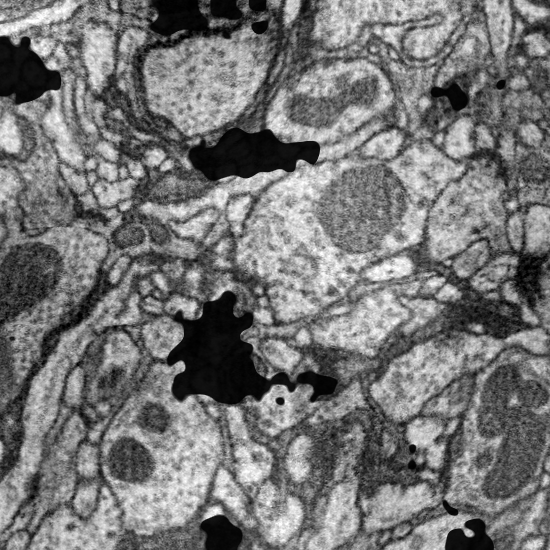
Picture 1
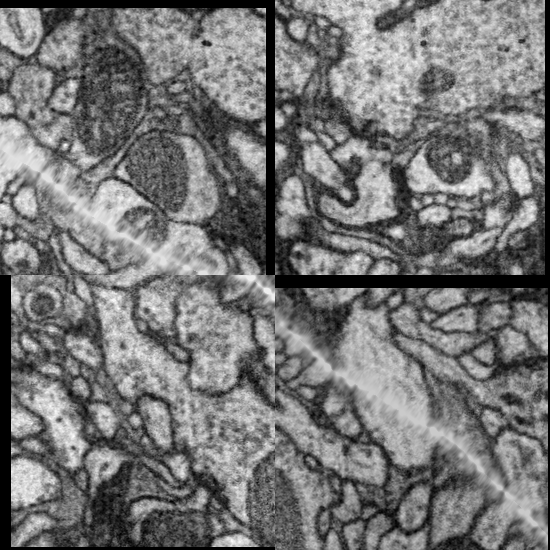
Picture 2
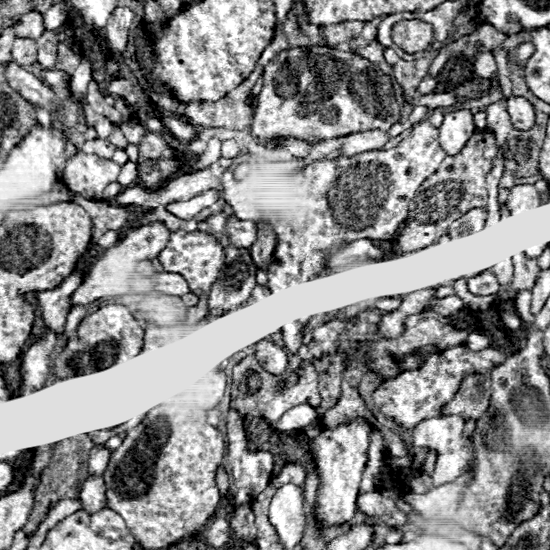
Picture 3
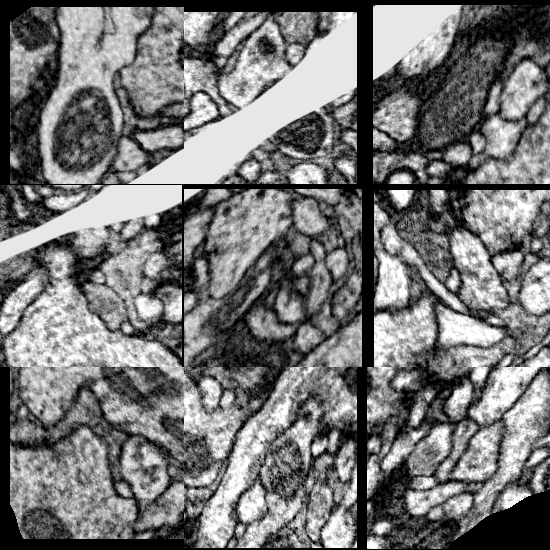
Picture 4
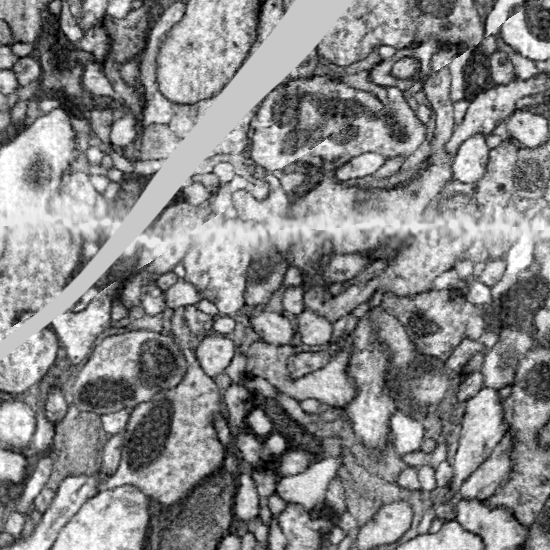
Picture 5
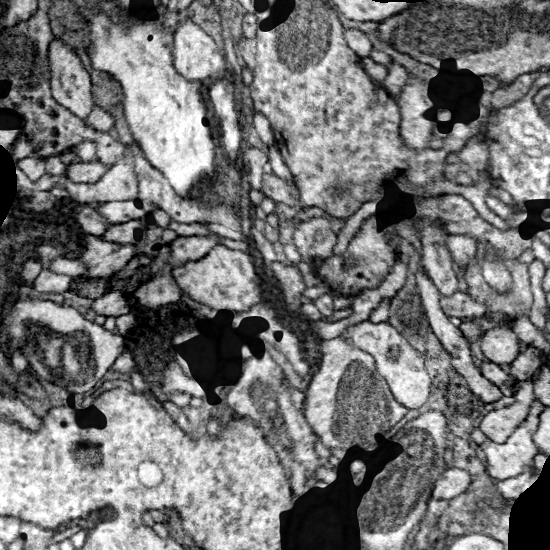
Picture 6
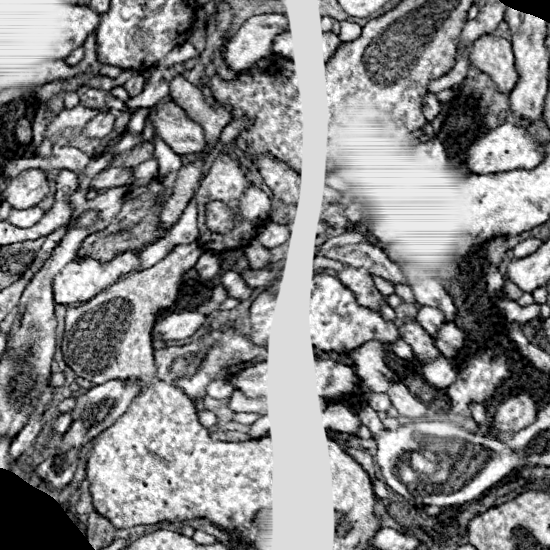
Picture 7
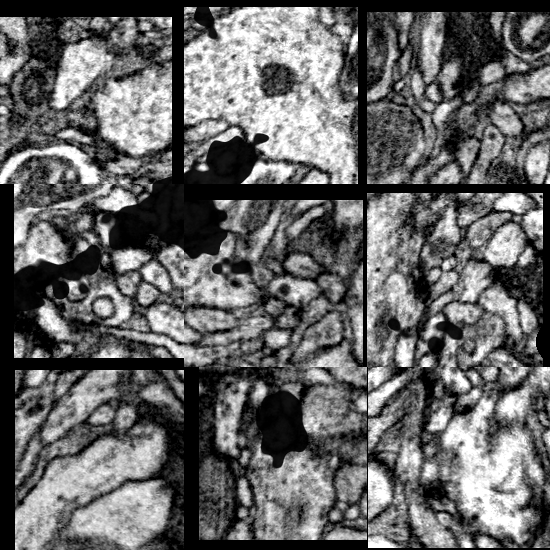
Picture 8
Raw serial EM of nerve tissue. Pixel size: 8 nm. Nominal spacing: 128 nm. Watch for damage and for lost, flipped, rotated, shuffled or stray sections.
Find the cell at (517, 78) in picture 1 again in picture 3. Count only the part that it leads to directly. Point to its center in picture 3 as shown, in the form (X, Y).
(440, 99)

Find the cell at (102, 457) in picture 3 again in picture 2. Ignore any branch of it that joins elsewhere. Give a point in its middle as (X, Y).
(492, 422)

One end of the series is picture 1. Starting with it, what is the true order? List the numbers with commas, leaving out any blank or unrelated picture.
1, 3, 5, 4, 8, 7, 6, 2

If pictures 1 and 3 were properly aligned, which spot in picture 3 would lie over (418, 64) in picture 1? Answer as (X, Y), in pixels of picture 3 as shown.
(419, 60)

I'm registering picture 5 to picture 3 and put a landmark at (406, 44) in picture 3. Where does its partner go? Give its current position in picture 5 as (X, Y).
(409, 80)

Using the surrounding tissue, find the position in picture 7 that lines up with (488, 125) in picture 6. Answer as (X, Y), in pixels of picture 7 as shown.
(179, 26)

